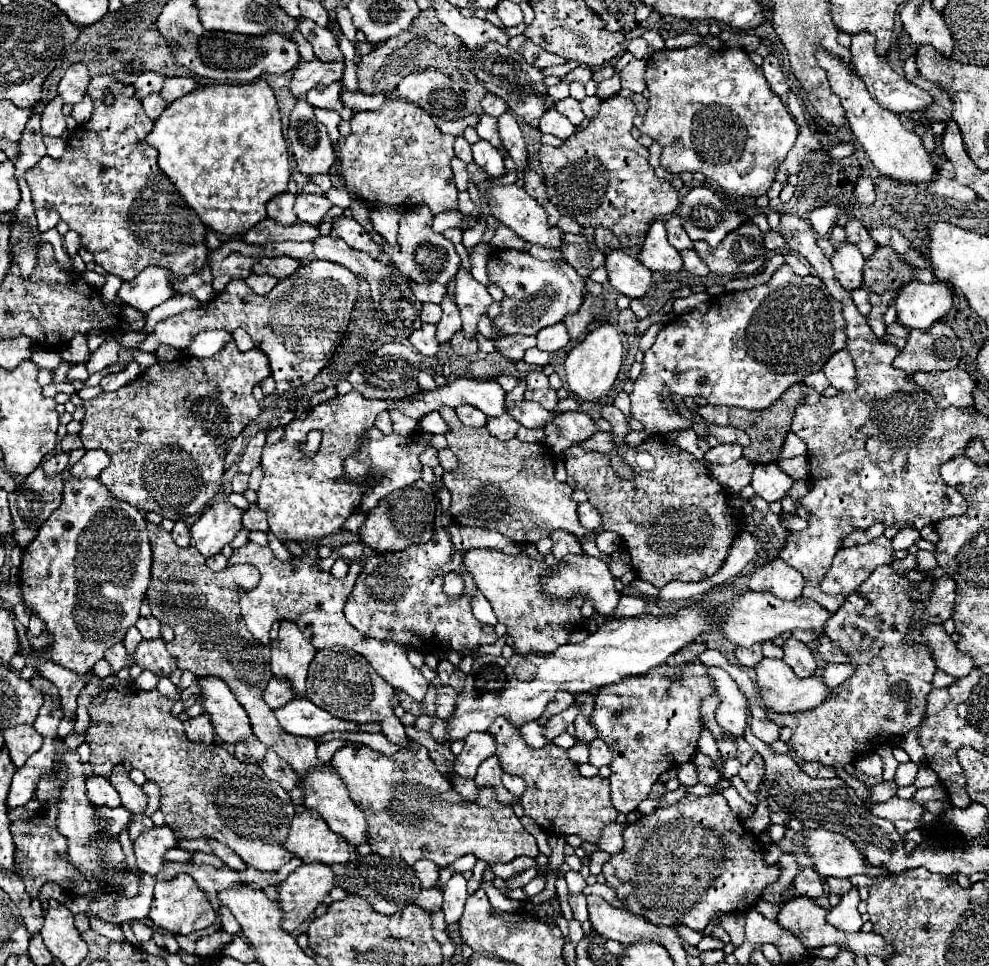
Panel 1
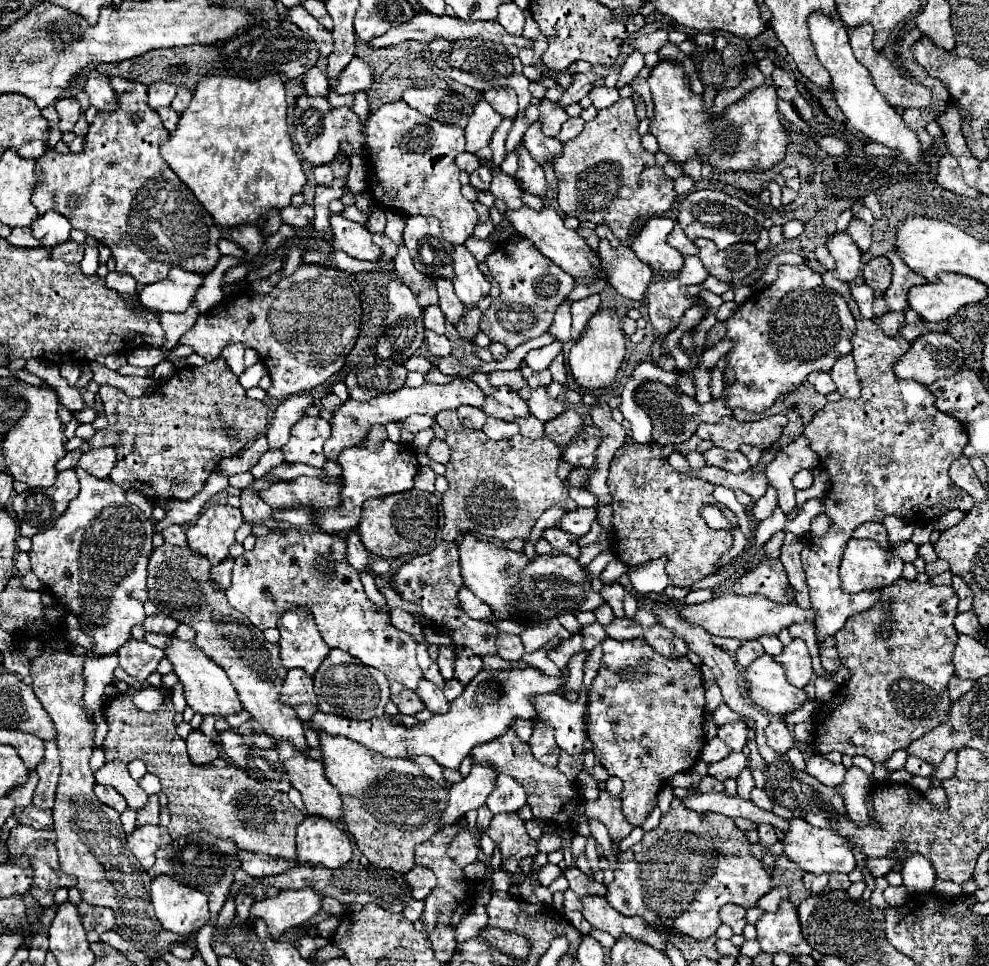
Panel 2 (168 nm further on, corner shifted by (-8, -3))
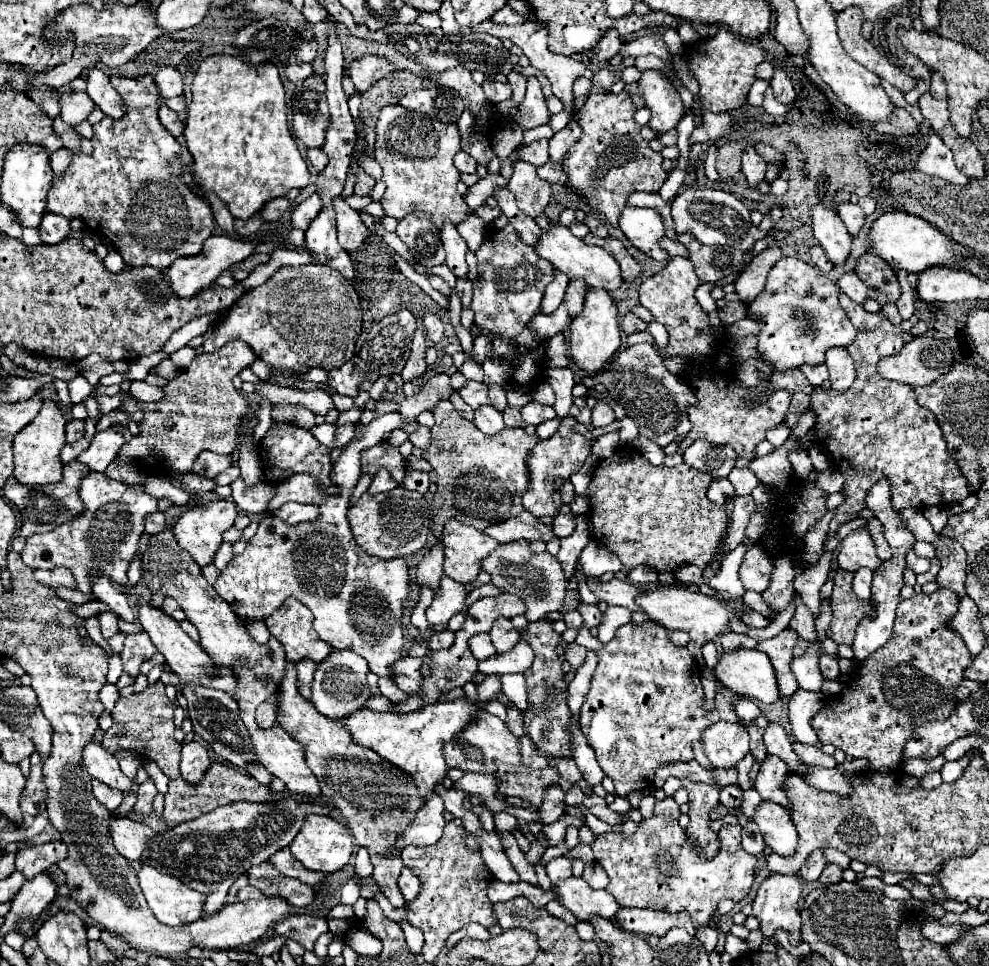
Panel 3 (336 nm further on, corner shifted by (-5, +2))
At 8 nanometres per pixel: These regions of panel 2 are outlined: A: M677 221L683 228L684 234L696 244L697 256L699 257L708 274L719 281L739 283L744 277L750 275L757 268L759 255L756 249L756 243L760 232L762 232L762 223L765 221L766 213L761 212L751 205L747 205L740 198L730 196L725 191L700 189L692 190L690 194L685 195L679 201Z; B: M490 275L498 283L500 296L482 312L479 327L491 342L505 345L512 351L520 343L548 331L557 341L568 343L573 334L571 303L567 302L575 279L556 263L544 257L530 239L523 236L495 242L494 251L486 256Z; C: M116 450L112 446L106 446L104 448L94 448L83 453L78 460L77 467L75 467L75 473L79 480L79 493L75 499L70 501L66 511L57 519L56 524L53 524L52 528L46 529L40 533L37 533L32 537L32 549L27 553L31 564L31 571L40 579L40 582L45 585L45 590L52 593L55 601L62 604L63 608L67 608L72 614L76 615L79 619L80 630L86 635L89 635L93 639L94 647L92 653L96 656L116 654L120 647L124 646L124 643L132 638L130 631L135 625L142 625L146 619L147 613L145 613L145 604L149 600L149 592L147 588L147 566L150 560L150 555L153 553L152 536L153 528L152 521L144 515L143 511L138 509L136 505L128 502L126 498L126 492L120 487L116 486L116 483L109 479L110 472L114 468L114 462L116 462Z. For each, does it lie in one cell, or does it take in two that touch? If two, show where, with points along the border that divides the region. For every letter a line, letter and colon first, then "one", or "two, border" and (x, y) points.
A: two, border (693, 241), (698, 237), (707, 238), (721, 249), (735, 242), (752, 242), (755, 244)
B: two, border (566, 302), (563, 301), (555, 310), (554, 316), (547, 328), (548, 330)
C: two, border (77, 466), (81, 466), (95, 476), (108, 479)

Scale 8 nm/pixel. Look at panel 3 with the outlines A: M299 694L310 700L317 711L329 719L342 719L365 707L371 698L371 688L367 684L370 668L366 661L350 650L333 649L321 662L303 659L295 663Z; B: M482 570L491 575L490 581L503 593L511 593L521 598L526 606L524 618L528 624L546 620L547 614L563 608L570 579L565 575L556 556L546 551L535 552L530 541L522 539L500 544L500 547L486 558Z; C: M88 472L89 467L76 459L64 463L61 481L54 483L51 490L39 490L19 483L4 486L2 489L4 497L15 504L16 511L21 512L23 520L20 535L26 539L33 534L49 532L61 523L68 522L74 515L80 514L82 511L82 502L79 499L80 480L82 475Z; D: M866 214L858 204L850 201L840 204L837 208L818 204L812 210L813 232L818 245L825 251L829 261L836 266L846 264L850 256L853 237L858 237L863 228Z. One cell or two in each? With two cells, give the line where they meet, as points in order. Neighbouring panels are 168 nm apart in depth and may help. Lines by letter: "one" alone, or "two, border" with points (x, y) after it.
A: two, border (317, 663), (313, 671), (310, 699)
B: one
C: one
D: two, border (836, 208), (838, 216), (852, 237)

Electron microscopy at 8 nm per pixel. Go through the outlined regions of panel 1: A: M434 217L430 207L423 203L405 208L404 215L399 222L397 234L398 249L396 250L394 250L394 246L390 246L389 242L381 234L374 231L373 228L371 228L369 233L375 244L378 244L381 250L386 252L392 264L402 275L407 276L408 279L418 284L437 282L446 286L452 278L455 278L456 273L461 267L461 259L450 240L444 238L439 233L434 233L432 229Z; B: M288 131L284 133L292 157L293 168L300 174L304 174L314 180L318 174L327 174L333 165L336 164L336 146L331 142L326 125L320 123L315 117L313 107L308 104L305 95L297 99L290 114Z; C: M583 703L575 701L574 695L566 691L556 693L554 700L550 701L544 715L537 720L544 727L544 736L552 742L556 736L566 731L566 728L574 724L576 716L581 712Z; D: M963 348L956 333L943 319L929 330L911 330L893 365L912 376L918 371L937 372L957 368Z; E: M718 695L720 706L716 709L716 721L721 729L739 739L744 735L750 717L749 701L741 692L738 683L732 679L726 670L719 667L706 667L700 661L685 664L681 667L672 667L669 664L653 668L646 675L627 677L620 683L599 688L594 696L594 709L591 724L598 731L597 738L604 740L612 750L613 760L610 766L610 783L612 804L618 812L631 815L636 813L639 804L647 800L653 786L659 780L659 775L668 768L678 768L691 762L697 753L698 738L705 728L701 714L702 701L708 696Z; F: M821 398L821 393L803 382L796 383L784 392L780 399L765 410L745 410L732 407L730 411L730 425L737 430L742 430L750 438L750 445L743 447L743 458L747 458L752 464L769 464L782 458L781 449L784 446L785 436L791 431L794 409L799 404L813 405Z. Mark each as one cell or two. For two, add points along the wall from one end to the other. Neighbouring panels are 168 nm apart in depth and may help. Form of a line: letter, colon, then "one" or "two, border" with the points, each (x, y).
A: one
B: one
C: two, border (574, 700), (568, 707), (556, 713), (544, 726)
D: one
E: two, border (708, 667), (706, 672), (717, 694)
F: one

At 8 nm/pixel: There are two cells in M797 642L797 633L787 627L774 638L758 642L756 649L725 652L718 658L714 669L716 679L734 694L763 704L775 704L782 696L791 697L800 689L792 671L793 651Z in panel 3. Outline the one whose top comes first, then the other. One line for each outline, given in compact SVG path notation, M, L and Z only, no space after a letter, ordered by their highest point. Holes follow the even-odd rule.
M786 628L777 636L758 642L756 650L759 650L769 656L774 666L780 694L792 696L800 689L799 684L793 675L793 651L799 642L797 633L792 628Z
M756 649L725 652L714 669L727 689L753 701L775 704L782 698L769 656Z

